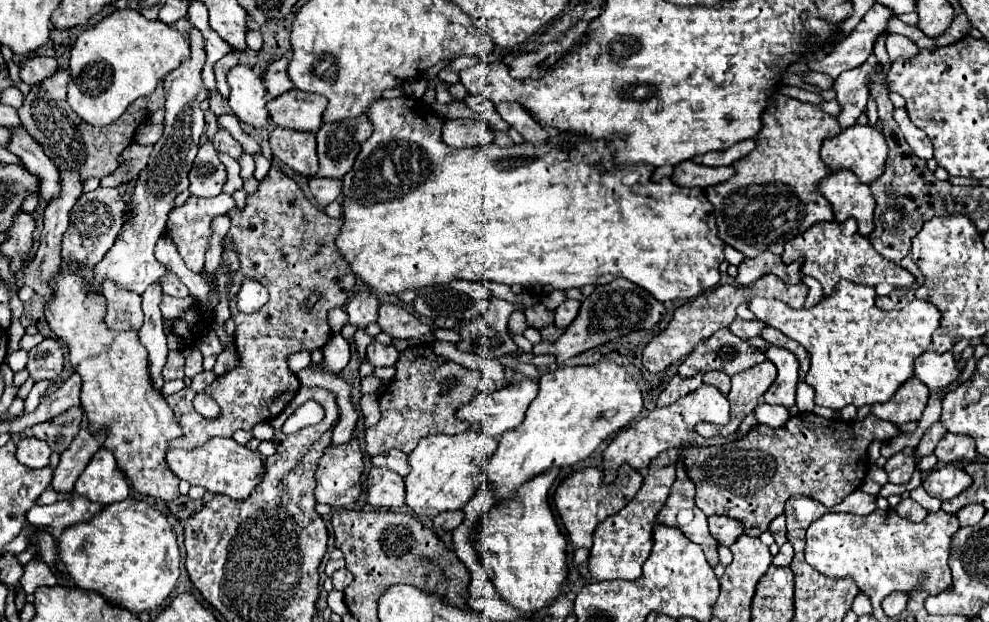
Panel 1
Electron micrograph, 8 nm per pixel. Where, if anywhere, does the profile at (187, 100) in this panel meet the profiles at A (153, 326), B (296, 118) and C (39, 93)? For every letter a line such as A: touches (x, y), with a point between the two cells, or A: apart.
A: touches (148, 286)
B: apart
C: touches (165, 94)

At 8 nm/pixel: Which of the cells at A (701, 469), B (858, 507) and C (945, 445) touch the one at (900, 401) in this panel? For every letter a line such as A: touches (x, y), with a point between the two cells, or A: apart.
A: touches (883, 419)
B: apart
C: apart

